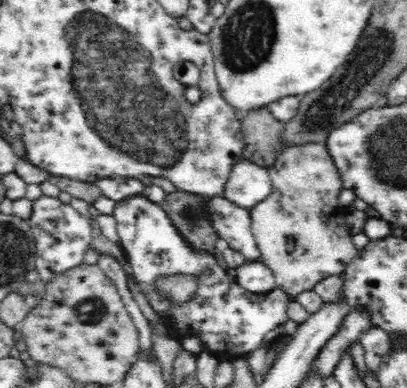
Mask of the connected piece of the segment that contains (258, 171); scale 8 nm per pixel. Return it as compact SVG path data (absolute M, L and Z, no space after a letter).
M249 154L238 158L231 165L228 179L223 184L220 196L243 208L252 207L272 189L268 170L256 165Z

